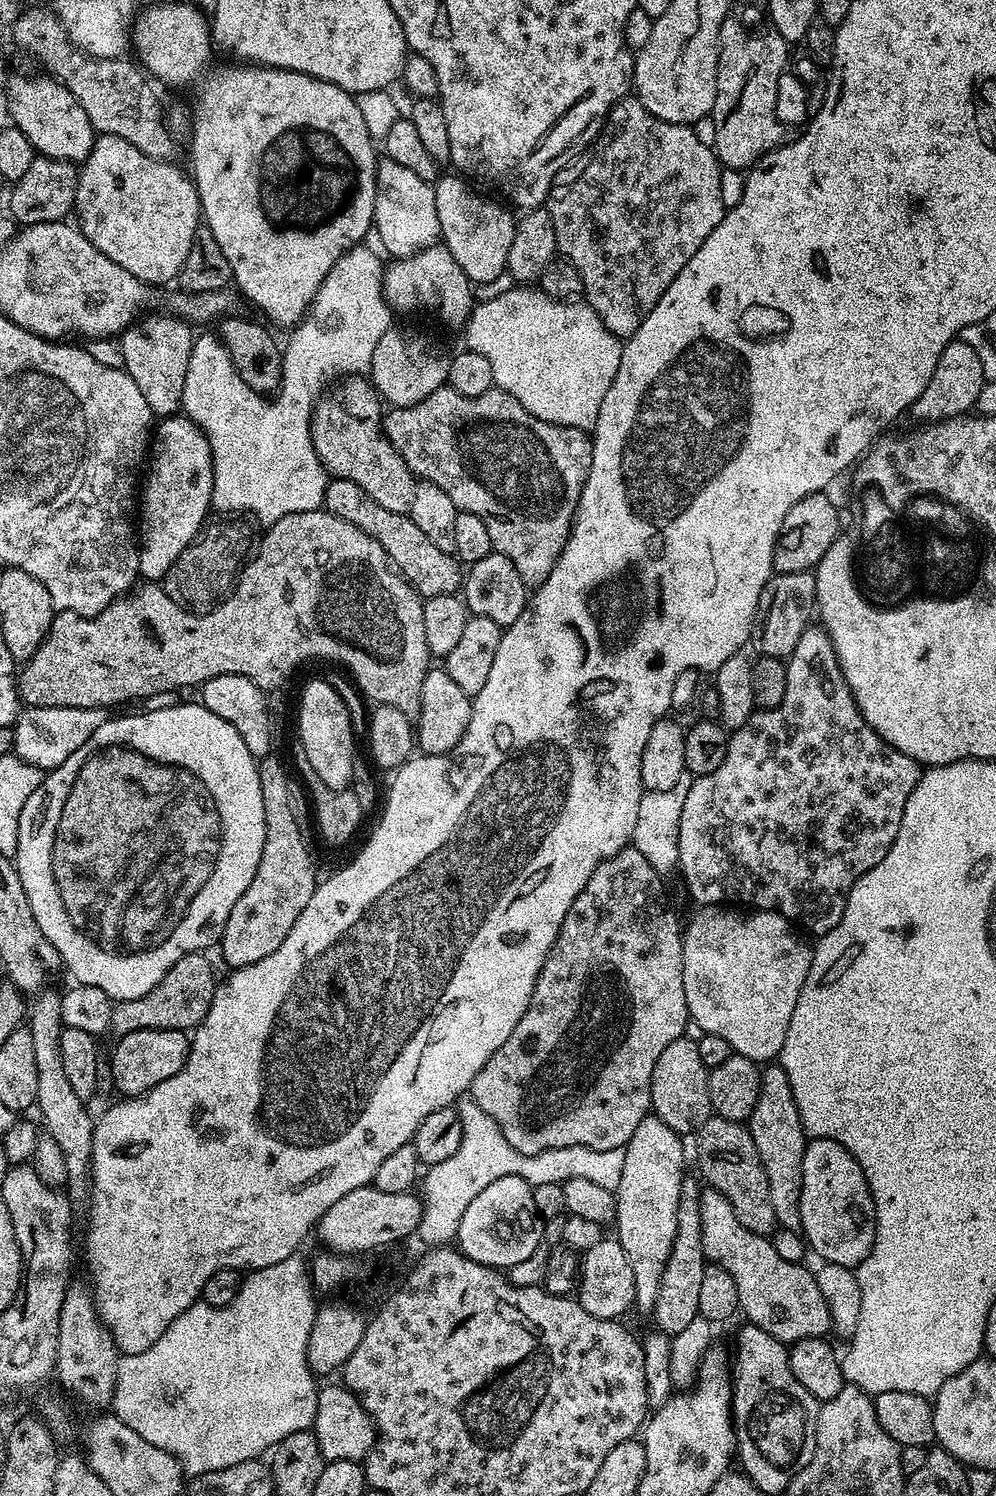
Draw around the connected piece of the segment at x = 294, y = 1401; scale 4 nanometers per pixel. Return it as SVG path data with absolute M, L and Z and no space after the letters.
M297 1254L290 1258L282 1258L282 1262L274 1262L274 1266L249 1271L243 1277L238 1298L234 1298L230 1306L215 1308L203 1302L191 1304L185 1312L178 1314L178 1318L174 1318L174 1322L170 1322L170 1326L166 1326L162 1338L158 1338L158 1342L154 1342L150 1350L142 1350L142 1354L119 1357L116 1389L110 1405L111 1411L152 1446L164 1450L180 1461L181 1467L189 1477L201 1476L214 1470L226 1470L230 1466L238 1466L247 1460L259 1460L265 1454L271 1453L272 1449L282 1442L282 1438L290 1438L290 1434L311 1429L318 1406L316 1397L318 1380L308 1364L308 1343L318 1301L315 1300L317 1297L314 1295L310 1279L309 1265L302 1257L303 1255Z

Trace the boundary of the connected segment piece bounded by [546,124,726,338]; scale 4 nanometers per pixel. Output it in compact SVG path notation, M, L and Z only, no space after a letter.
M671 124L654 130L658 130L658 148L652 152L646 170L640 172L644 188L648 188L644 192L646 196L630 196L618 204L620 208L598 212L600 208L592 210L592 202L586 202L586 190L584 198L580 192L572 194L570 186L574 186L574 182L578 184L578 178L573 175L567 182L557 183L546 201L548 213L554 222L559 255L572 264L580 275L583 299L595 310L598 318L602 318L606 330L621 338L632 336L638 326L642 326L646 314L654 310L658 298L666 294L670 282L678 278L682 266L686 266L686 262L698 254L698 246L710 238L714 226L722 222L726 211L720 189L722 165L716 159L715 151L700 140L695 129L687 124Z

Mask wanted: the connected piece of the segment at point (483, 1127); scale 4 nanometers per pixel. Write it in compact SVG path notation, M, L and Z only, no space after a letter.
M464 1098L459 1101L458 1111L462 1122L462 1142L458 1142L454 1154L450 1154L445 1161L431 1165L422 1176L424 1209L418 1236L425 1240L425 1245L444 1246L455 1241L462 1214L466 1214L466 1206L470 1206L470 1202L474 1202L474 1198L478 1198L478 1194L482 1194L482 1190L486 1190L486 1186L490 1186L490 1182L496 1182L498 1178L517 1176L533 1186L563 1185L570 1178L587 1178L589 1182L603 1186L613 1193L622 1178L623 1148L594 1150L586 1146L566 1146L551 1148L538 1154L522 1154L514 1146L510 1146L510 1142L506 1142L506 1134L502 1134L498 1122L494 1122L494 1118L490 1118L490 1114L482 1110L482 1106L478 1106L470 1098Z

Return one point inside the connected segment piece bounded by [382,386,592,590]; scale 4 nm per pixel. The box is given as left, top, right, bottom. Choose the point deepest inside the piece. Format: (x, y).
(523, 477)

